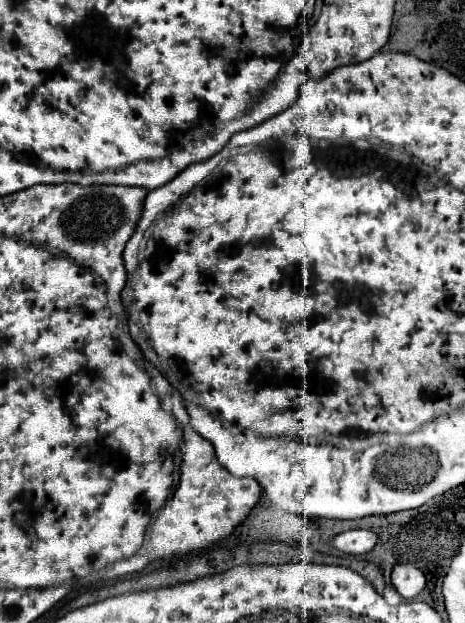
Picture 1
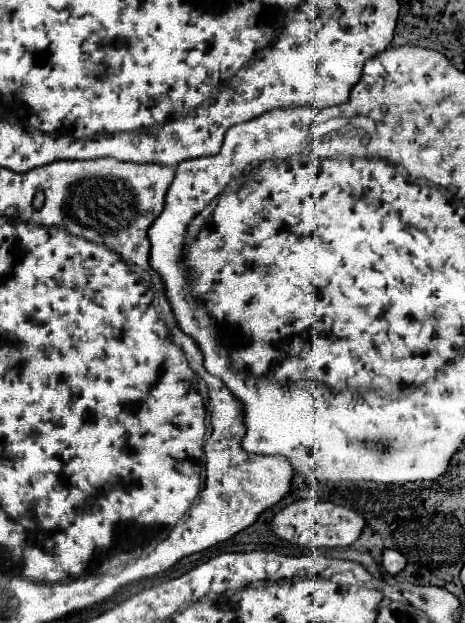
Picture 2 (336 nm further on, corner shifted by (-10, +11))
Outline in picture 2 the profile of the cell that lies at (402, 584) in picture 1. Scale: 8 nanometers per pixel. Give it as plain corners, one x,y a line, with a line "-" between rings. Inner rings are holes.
384,549
382,551
382,569
390,575
398,575
406,565
406,559
396,549

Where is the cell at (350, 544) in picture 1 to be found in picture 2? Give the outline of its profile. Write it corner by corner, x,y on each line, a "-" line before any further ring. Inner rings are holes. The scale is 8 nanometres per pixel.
318,499
294,501
292,505
286,505
284,509
280,509
270,521
270,529
282,541
288,541
294,545
316,547
316,549
348,547
360,537
362,527
364,527
364,519
358,513
354,513
352,509
334,505
330,501
318,501

